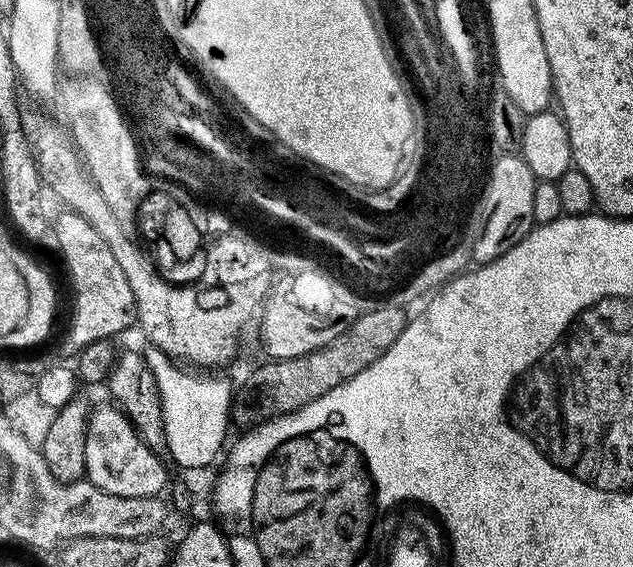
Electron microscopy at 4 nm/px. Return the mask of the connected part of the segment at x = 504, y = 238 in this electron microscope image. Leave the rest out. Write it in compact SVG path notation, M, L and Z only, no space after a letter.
M502 154L497 157L499 160L495 162L494 165L492 163L488 168L488 175L485 177L484 186L486 184L486 189L484 187L480 192L480 200L482 196L482 208L486 211L486 217L482 220L482 229L478 232L478 237L474 240L474 261L475 265L481 266L483 264L487 264L489 260L494 260L498 256L503 256L508 249L512 246L516 246L520 243L520 241L526 236L530 235L531 228L535 227L536 221L534 218L534 190L536 187L536 181L534 179L534 175L532 174L532 170L528 170L528 162L524 162L521 158L521 155L518 154Z

